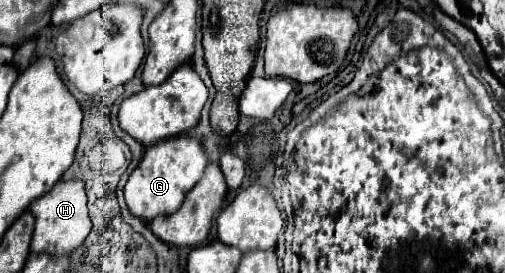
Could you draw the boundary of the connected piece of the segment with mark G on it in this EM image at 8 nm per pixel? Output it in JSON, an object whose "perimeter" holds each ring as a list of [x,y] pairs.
{"perimeter":[[[174,136],[148,146],[138,168],[130,174],[124,186],[124,198],[130,212],[142,220],[152,220],[158,214],[174,214],[188,190],[202,178],[206,164],[206,152],[192,136]]]}

